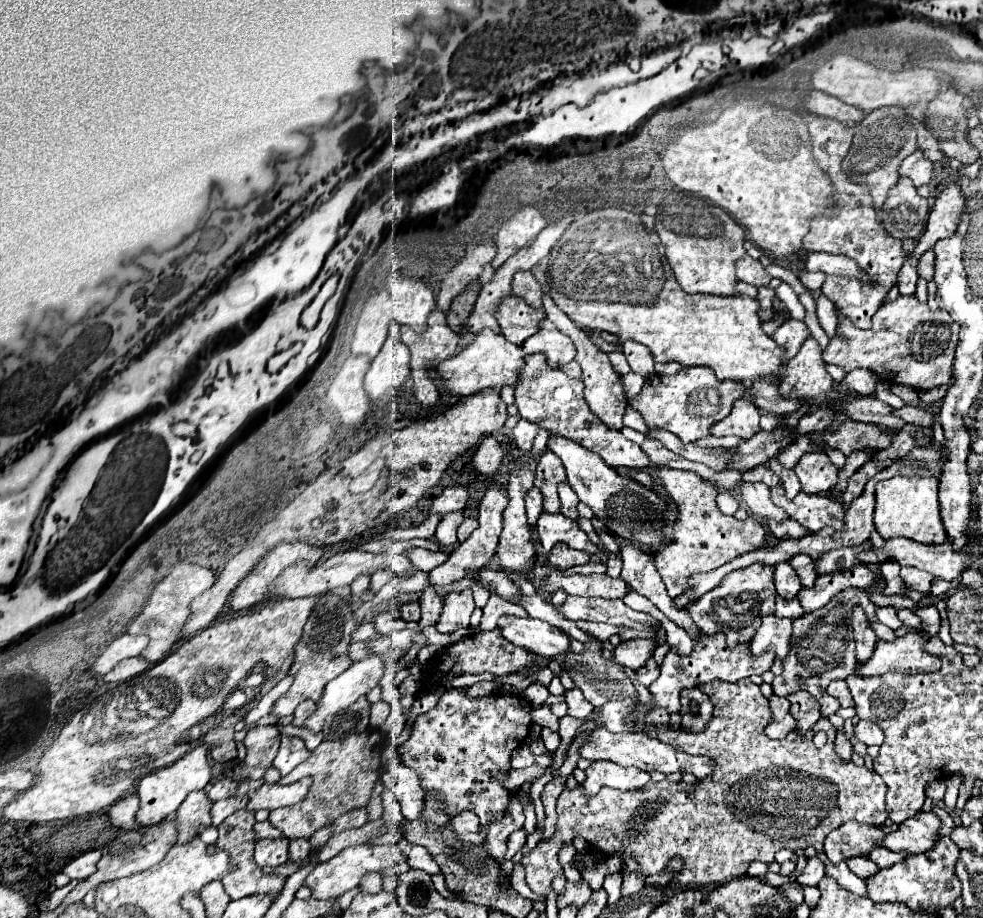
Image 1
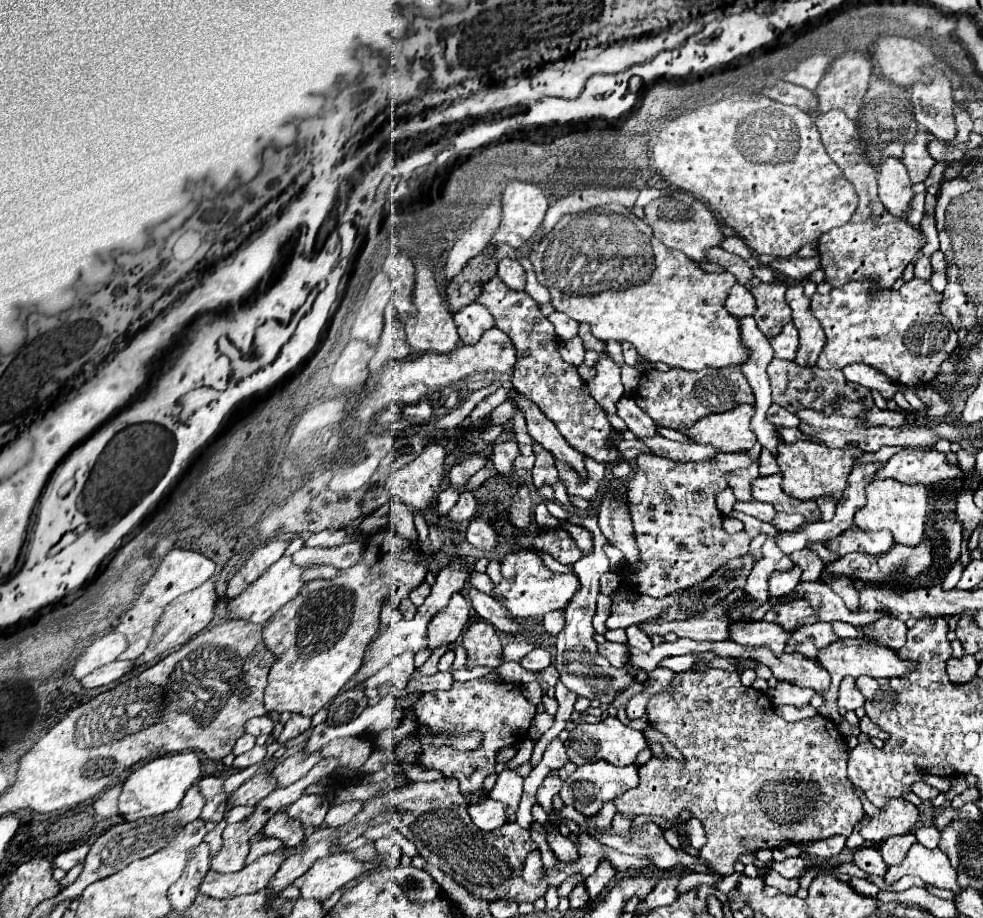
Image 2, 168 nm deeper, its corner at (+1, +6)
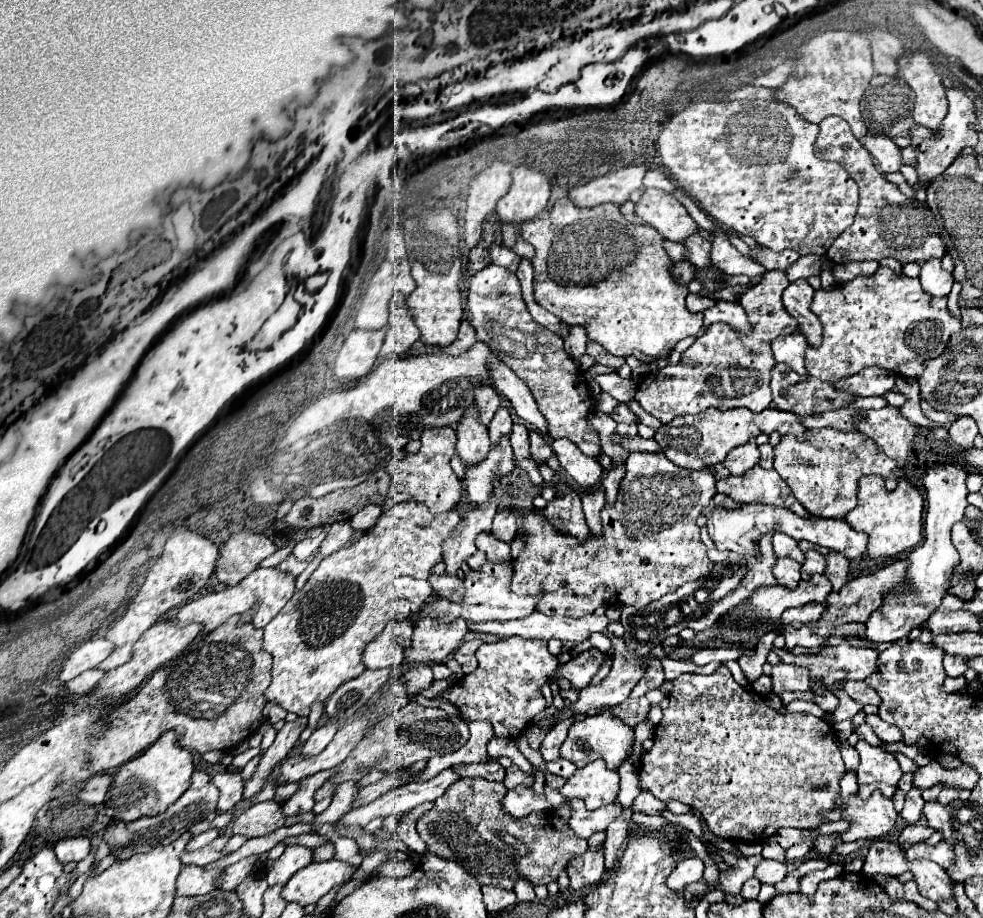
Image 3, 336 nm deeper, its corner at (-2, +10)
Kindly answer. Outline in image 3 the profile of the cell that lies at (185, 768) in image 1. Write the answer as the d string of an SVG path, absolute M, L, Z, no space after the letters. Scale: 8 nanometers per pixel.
M163 734L155 744L151 744L139 758L121 766L113 776L111 790L107 792L105 814L123 822L133 822L141 816L155 816L167 810L179 796L191 786L191 774L195 772L193 756L187 748L181 748L175 738Z

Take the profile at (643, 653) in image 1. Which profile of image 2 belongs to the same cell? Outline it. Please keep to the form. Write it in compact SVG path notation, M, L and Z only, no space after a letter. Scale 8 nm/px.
M604 642L598 646L600 654L604 654L604 658L608 658L608 662L612 666L624 666L628 660L628 646L626 644L616 644L616 642Z

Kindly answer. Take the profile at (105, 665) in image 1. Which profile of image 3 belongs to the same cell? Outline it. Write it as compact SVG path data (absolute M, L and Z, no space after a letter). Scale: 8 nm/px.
M91 638L91 640L87 640L77 650L73 650L69 660L63 664L63 668L59 672L59 680L69 682L71 678L79 676L81 672L99 666L107 656L111 656L113 650L115 648L107 638Z

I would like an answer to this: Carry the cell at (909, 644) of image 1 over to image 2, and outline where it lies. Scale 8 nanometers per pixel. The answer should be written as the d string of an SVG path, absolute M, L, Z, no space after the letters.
M848 638L848 640L836 640L832 642L828 648L820 650L818 656L816 656L816 662L820 668L824 668L830 678L832 678L832 684L826 692L822 692L822 698L824 698L824 704L816 710L818 714L822 716L828 716L832 720L838 720L838 704L836 704L836 698L838 698L838 686L842 682L842 678L846 676L852 676L852 678L858 678L858 676L870 676L870 678L894 678L894 676L904 676L908 674L916 662L906 662L906 660L900 660L896 656L894 650L890 648L884 648L884 646L878 646L878 644L866 644L864 640L860 638Z

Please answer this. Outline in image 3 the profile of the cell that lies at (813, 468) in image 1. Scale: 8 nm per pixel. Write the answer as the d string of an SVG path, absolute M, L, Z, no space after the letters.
M831 428L823 430L809 430L805 442L799 442L793 434L785 434L781 442L775 446L775 470L783 478L783 482L791 488L793 496L813 514L821 518L843 518L853 508L853 498L857 490L857 482L865 474L879 474L885 478L889 490L895 488L895 478L901 476L901 470L897 470L895 460L887 458L871 438L867 438L861 432L839 432Z

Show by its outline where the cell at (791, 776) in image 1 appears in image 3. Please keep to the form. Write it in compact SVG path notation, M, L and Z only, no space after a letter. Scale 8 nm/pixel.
M725 666L709 676L681 674L675 678L669 706L653 730L653 740L653 748L643 752L639 760L639 788L663 802L679 800L697 808L719 838L733 842L753 842L757 838L757 842L763 842L781 828L817 828L829 822L821 812L835 810L845 766L833 726L803 712L775 712L767 706L765 696L739 686Z

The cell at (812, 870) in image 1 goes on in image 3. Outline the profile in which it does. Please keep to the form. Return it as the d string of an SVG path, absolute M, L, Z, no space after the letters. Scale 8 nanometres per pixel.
M763 860L755 870L755 876L763 884L777 884L785 878L785 874L787 874L787 862L779 860Z

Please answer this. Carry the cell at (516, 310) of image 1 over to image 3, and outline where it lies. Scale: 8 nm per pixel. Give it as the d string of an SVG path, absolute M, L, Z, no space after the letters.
M495 264L479 270L469 284L467 298L471 322L477 330L477 340L487 342L493 354L503 360L533 392L541 414L549 422L551 438L569 438L583 450L587 456L599 454L599 432L589 422L589 410L593 408L589 384L579 366L565 352L563 338L537 324L523 298L519 280L509 270L503 270Z

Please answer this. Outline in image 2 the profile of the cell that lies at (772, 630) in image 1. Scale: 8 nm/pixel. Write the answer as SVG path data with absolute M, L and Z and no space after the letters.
M800 600L800 602L792 602L792 604L774 606L772 612L764 616L764 620L768 620L768 622L778 622L778 624L784 626L784 628L794 628L796 622L798 622L798 618L810 616L810 614L812 614L810 602L808 602L808 600Z

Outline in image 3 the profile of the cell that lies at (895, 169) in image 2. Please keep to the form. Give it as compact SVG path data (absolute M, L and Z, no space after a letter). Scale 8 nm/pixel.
M871 136L871 138L865 138L863 144L873 154L875 162L879 164L883 174L897 172L903 166L901 150L895 146L895 142L891 138L887 138L887 136Z

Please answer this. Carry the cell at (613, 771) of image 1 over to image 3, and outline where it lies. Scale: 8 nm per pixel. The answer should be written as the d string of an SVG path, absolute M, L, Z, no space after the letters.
M595 760L579 768L559 790L565 798L581 798L587 810L613 804L619 794L619 772Z

